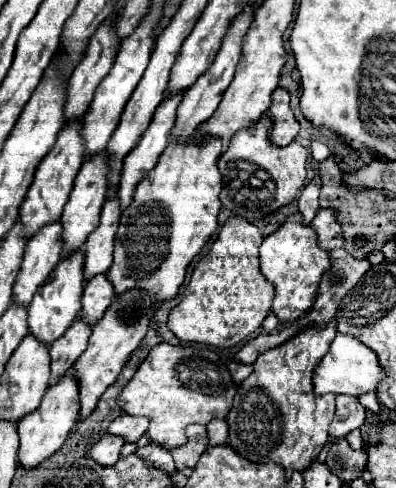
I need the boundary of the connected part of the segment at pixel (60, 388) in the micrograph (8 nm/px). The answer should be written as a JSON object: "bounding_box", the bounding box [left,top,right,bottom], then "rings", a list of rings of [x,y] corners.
{"bounding_box":[18,370,80,468],"rings":[[[68,370],[56,384],[48,386],[40,406],[34,412],[20,418],[18,422],[18,436],[20,436],[18,462],[24,468],[34,468],[34,464],[40,464],[46,458],[50,458],[56,450],[60,450],[72,426],[76,424],[78,416],[80,416],[80,384],[74,376],[74,370]]]}

